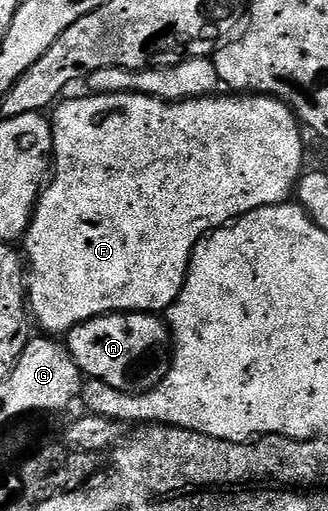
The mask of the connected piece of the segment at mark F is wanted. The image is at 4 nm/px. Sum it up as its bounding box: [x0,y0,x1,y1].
[25,92,305,334]

